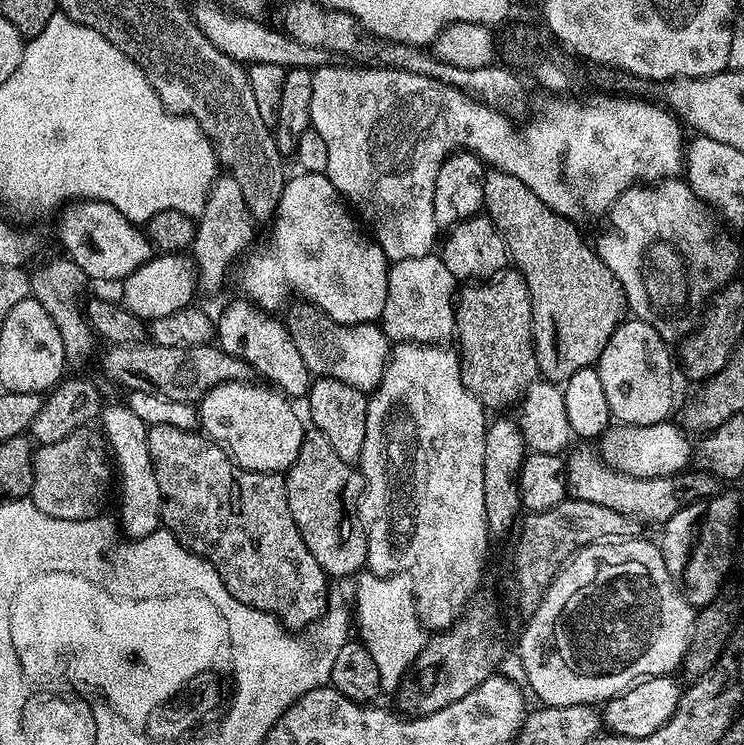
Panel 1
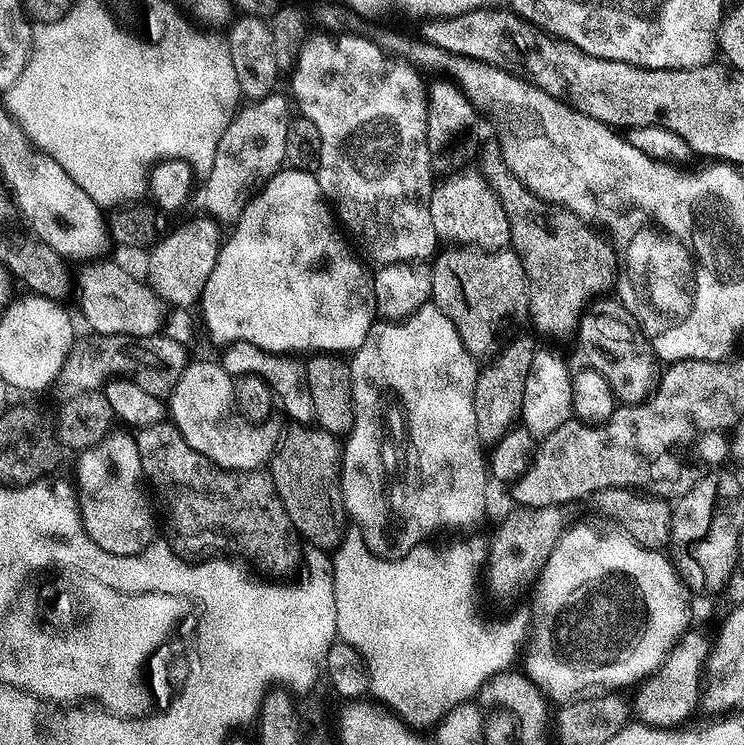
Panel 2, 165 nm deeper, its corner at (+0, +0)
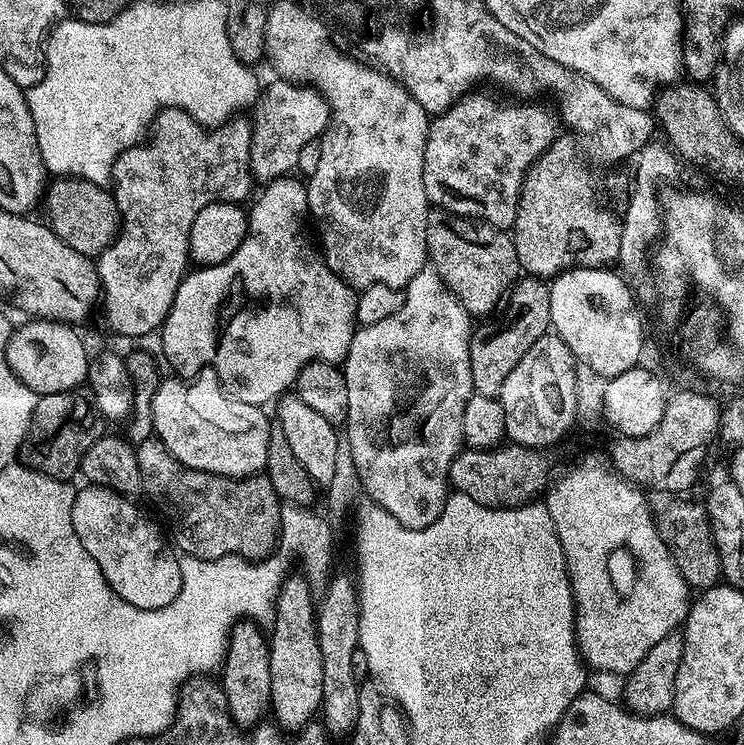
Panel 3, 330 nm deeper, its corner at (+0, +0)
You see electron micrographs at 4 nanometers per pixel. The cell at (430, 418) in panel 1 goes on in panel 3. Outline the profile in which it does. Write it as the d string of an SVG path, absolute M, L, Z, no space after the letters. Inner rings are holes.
M425 266L410 283L403 289L404 304L398 306L390 318L382 318L382 322L374 322L357 327L354 338L350 342L350 350L342 361L344 377L346 378L346 394L350 398L350 410L346 421L346 439L350 442L350 454L354 454L354 466L358 470L360 485L364 493L368 495L382 510L394 514L398 522L407 528L425 528L440 517L450 495L448 471L454 462L454 458L465 447L462 434L462 414L466 410L466 402L472 397L472 379L470 378L470 346L468 339L472 336L473 321L463 306L456 301L456 296L442 282L438 273L431 267Z

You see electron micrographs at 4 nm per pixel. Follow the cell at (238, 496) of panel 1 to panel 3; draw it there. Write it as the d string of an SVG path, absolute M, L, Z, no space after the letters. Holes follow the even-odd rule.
M153 434L149 440L135 445L134 451L136 453L136 461L138 462L138 470L140 471L140 482L143 491L148 491L148 496L154 503L160 507L162 515L168 519L168 524L172 527L171 539L176 539L175 547L179 549L184 556L197 556L199 560L213 560L214 558L222 558L223 556L240 556L244 560L251 560L253 562L257 560L267 560L269 556L273 555L277 551L280 543L280 495L274 490L274 486L268 480L267 475L257 474L255 476L219 476L218 474L210 474L209 472L203 472L202 470L194 470L190 466L186 466L182 462L178 462L178 458L174 458L174 454L170 454L170 450L166 450L166 446Z

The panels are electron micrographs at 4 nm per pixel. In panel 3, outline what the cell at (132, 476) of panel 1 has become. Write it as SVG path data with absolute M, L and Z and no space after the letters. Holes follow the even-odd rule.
M101 484L81 487L72 507L74 534L78 534L82 546L88 548L90 558L98 562L107 582L121 599L144 610L158 610L170 606L182 586L178 556L166 536L164 541L159 526L128 500L131 499L125 493L103 488Z

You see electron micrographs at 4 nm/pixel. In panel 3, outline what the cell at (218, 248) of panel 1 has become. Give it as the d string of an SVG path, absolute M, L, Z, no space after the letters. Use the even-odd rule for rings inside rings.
M279 78L273 81L261 91L251 113L253 116L250 116L252 137L248 171L256 182L287 177L291 173L288 171L299 162L304 147L323 134L330 115L328 104L315 88L307 84L291 84Z

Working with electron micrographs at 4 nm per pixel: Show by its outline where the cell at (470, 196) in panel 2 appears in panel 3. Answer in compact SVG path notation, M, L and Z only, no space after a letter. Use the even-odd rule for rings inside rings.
M474 90L466 94L459 103L452 104L441 116L431 117L422 162L422 186L426 186L426 198L433 209L480 220L484 224L505 230L515 225L524 171L553 144L558 129L555 117L552 118L536 104L538 102L508 103L512 104L499 104L498 101L483 96L480 90Z

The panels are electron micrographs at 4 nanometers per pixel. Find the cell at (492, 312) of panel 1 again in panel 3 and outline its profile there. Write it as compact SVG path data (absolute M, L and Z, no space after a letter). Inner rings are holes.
M443 210L429 211L426 246L432 271L439 274L442 282L455 294L456 301L472 318L491 317L505 303L508 293L522 276L518 250L511 235L505 229L495 228L480 220Z

